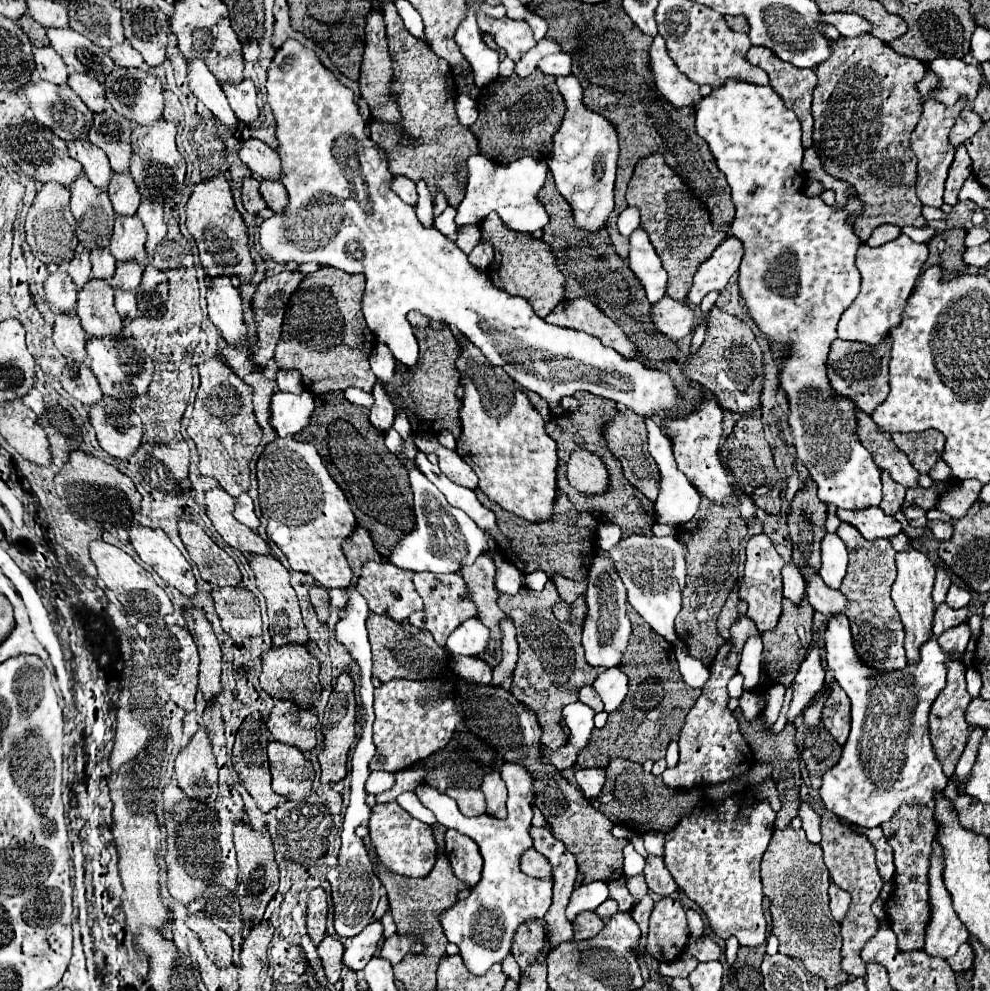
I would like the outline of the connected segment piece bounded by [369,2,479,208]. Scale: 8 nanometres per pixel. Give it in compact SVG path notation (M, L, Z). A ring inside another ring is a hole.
M383 2L381 10L395 76L391 94L399 100L401 124L391 126L369 116L369 138L385 152L391 174L403 174L413 182L423 180L429 192L453 192L453 208L457 208L467 192L467 158L479 154L479 144L455 114L457 88L453 72L443 58L405 30L393 2ZM403 136L415 138L415 144L401 144Z

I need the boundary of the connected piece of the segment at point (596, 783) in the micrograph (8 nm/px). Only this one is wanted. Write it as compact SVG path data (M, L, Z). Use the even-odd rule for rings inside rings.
M589 768L589 770L575 770L575 780L577 786L581 788L583 796L593 800L601 794L603 782L605 782L605 772L599 768Z

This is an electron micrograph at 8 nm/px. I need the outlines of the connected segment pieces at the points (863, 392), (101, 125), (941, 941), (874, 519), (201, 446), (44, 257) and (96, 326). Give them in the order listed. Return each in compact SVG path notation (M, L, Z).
M885 338L877 346L861 344L861 342L847 342L847 340L835 340L831 344L831 352L827 358L827 374L833 390L837 394L843 394L847 398L853 398L853 402L859 406L859 410L871 414L889 392L889 338Z
M113 108L93 116L93 126L89 130L89 140L99 146L109 162L113 172L127 172L131 160L131 124L121 118Z
M933 842L931 854L931 870L929 870L929 894L931 894L931 922L927 926L925 936L925 952L939 958L951 958L957 948L969 938L967 928L957 918L951 896L943 884L943 850L937 842Z
M881 508L837 510L837 518L853 524L853 528L857 528L865 540L891 538L901 532L901 524L893 516L885 516Z
M221 356L203 362L199 372L201 384L187 436L197 446L199 472L215 478L225 492L237 496L249 490L249 462L261 442L261 428L255 422L251 406L251 386L237 378Z
M45 182L27 212L25 220L27 230L27 244L35 258L39 258L45 264L65 264L73 258L77 248L77 236L75 236L75 218L69 210L69 188L57 186L57 182Z
M91 278L77 294L77 316L89 336L113 336L123 330L121 316L113 304L113 288L107 282Z

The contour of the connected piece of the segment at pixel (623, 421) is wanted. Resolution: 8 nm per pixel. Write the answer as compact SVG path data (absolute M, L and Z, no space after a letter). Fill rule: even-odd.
M617 406L613 418L605 426L605 440L613 456L621 462L623 474L629 480L631 486L635 486L643 496L647 496L651 502L657 498L657 480L659 480L659 470L647 452L647 430L645 430L645 418L641 414L633 414L633 410L627 410L623 406Z

